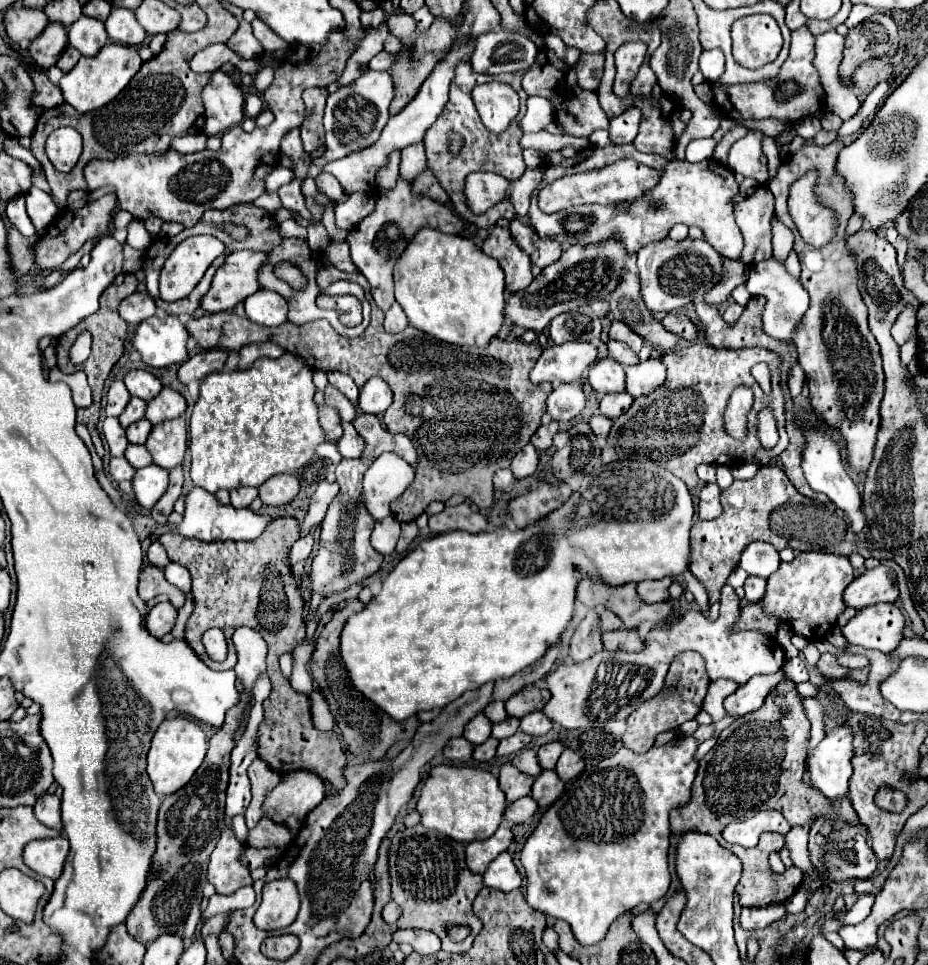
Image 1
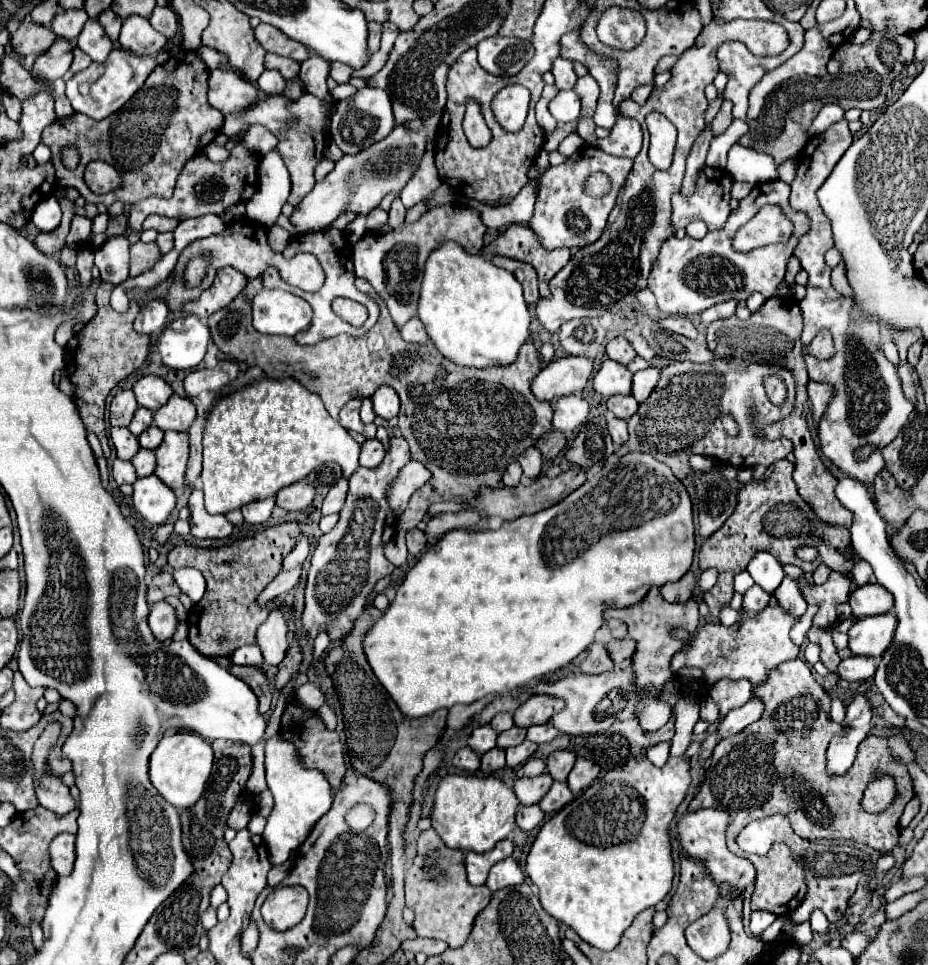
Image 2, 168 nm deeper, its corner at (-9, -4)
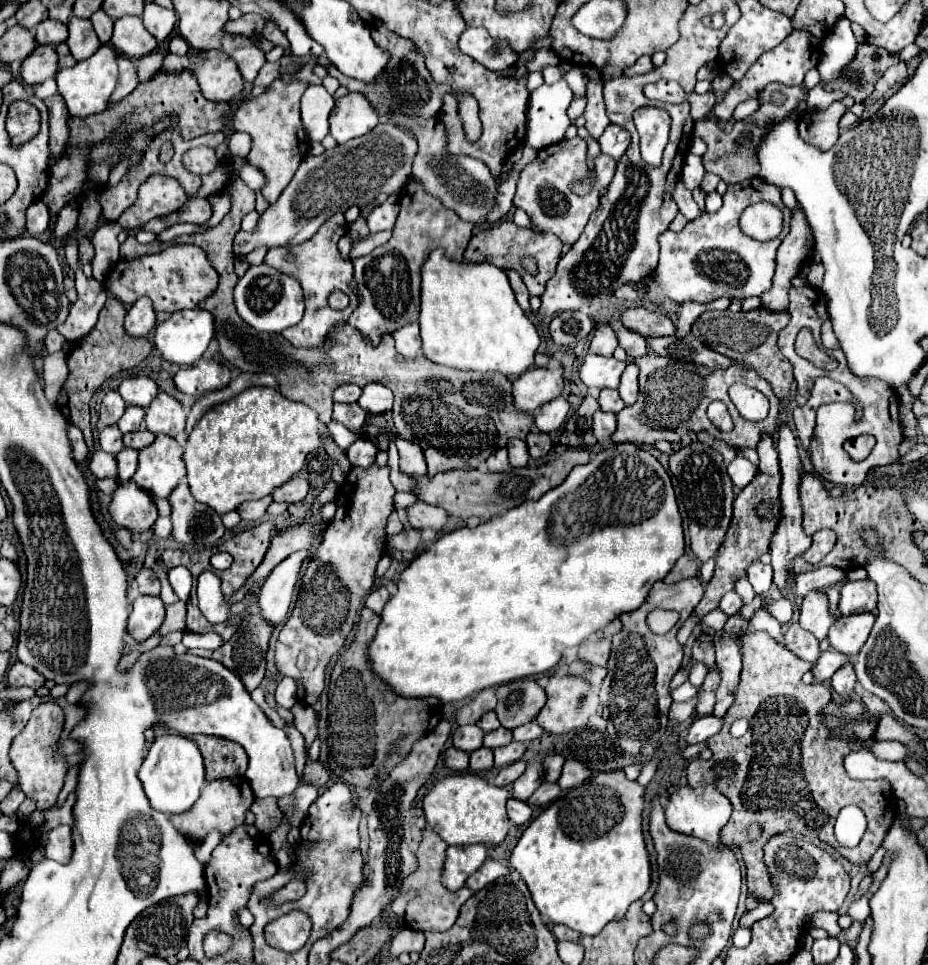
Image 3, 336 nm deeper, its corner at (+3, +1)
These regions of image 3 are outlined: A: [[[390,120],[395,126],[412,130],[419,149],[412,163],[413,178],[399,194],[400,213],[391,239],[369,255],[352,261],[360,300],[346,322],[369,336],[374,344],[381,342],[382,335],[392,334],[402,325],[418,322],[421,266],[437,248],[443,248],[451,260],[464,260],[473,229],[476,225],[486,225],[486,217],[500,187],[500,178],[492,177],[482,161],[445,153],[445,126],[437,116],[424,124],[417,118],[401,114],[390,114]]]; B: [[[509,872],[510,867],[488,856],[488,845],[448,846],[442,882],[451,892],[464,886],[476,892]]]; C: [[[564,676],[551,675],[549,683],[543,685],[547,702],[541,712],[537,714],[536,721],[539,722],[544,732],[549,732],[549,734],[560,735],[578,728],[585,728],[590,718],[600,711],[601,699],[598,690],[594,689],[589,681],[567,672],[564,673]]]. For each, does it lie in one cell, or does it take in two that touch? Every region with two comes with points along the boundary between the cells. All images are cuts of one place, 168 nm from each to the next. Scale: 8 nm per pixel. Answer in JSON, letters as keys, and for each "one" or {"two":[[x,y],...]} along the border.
{"A":{"two":[[413,177],[426,190],[445,205],[452,208],[464,220],[476,224]]},"B":{"two":[[489,857],[466,879],[464,885]]},"C":"one"}

